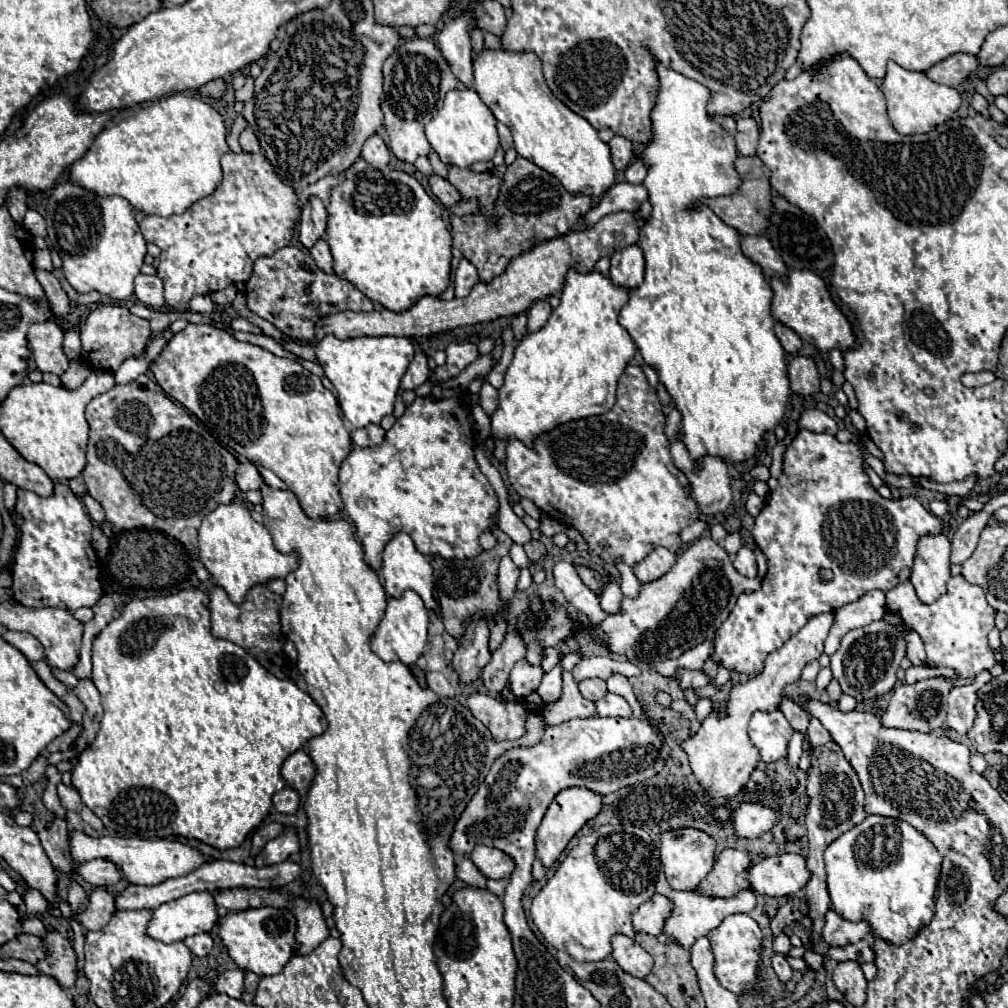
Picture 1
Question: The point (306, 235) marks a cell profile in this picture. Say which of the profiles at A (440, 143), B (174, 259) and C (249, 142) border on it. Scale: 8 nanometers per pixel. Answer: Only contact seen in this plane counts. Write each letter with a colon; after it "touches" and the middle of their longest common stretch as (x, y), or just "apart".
A: apart
B: touches (296, 224)
C: apart

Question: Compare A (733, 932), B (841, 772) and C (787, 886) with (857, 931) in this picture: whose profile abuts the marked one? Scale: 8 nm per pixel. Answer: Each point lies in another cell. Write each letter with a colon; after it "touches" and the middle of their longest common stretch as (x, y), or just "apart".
A: apart
B: touches (824, 921)
C: apart

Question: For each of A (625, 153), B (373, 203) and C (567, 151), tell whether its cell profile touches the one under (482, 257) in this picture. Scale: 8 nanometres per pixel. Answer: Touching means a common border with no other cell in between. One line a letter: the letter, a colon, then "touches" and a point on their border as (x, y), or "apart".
A: apart
B: touches (449, 232)
C: touches (556, 177)

